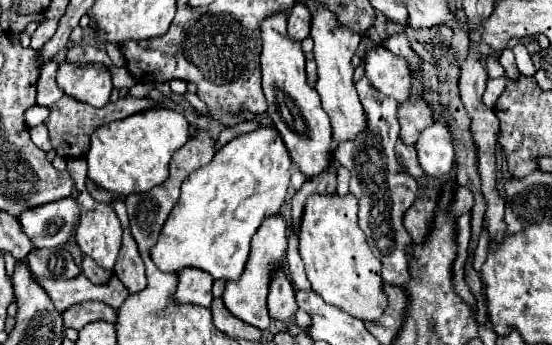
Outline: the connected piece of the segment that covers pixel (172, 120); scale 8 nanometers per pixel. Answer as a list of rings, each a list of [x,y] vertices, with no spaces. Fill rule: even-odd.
[[[168,108],[144,110],[124,120],[100,126],[90,136],[90,150],[86,154],[88,178],[122,196],[148,192],[168,178],[168,162],[172,154],[188,142],[188,128],[190,124],[184,114]]]

